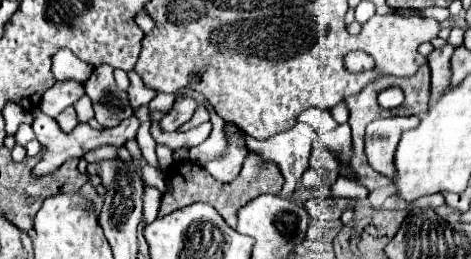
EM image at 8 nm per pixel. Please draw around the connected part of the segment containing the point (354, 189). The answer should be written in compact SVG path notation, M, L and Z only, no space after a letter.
M338 177L332 185L332 193L334 197L350 197L350 199L364 199L368 197L368 189L348 177Z

